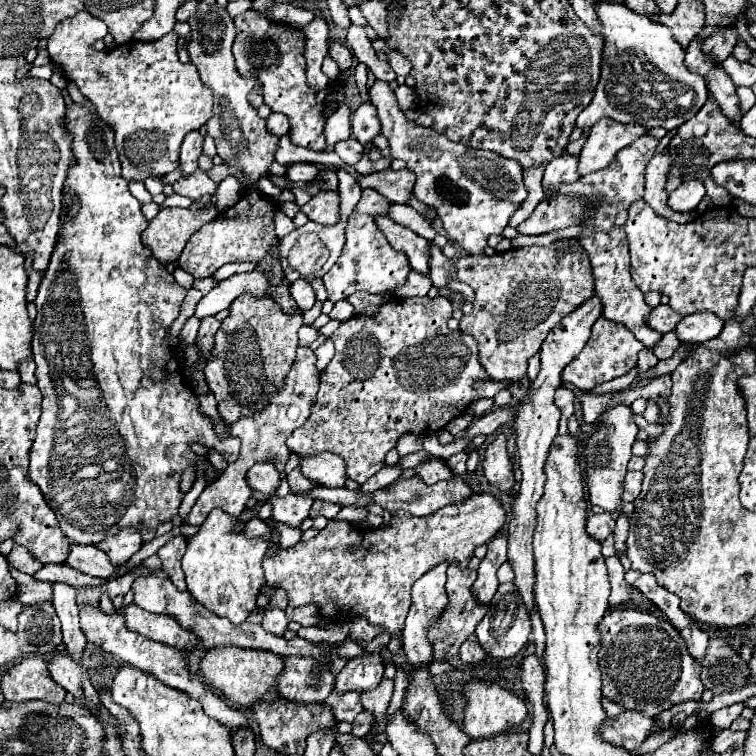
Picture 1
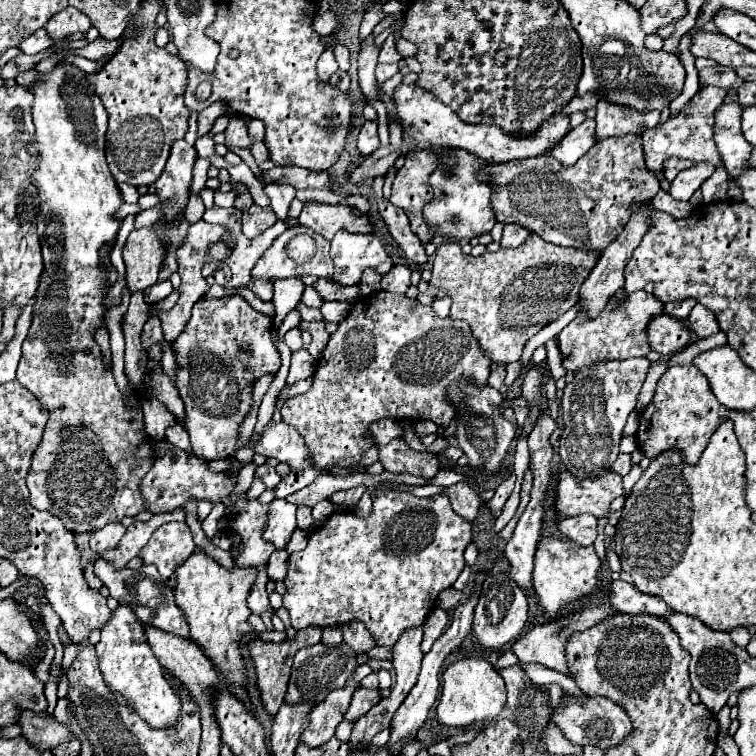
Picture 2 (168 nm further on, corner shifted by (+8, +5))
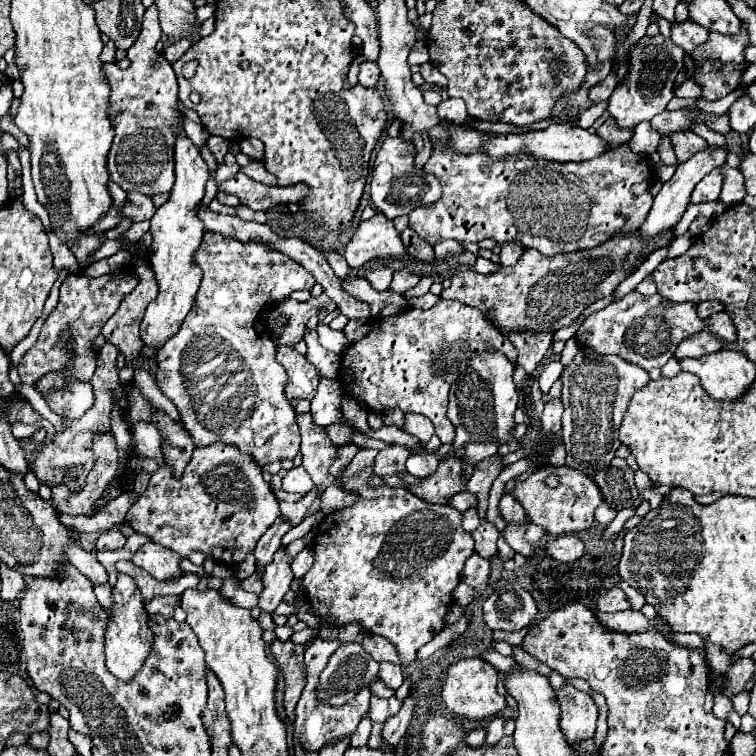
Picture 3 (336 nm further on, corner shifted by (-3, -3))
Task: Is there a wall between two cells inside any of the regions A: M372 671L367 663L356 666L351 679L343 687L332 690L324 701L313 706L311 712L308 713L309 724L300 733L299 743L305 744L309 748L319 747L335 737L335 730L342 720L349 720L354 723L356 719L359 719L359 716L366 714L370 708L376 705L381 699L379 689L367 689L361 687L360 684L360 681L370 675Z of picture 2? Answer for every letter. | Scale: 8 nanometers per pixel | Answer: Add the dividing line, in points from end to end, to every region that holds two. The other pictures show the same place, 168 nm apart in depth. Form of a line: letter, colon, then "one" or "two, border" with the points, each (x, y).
A: two, border (360, 687), (351, 695), (348, 707), (343, 714), (345, 719)

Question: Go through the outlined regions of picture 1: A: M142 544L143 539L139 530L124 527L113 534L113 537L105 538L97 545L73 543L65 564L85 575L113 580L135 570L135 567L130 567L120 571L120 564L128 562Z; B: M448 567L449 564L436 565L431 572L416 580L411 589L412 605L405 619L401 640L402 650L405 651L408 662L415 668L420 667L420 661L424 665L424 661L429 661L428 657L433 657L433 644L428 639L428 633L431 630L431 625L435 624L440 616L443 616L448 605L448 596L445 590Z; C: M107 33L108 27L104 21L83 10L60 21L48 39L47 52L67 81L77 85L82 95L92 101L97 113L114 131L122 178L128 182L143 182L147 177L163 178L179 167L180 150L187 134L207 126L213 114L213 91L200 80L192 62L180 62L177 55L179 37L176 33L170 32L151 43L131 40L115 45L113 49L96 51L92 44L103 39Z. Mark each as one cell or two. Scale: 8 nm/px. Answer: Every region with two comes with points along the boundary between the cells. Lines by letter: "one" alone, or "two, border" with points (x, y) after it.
A: two, border (94, 546), (99, 548), (111, 561), (119, 564)
B: one
C: one

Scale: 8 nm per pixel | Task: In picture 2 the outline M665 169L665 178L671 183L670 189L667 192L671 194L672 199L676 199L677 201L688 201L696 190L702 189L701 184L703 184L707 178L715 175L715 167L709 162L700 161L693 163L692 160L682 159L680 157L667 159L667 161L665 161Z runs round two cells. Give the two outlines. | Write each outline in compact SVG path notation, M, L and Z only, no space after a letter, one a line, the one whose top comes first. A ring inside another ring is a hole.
M673 157L665 161L665 178L669 183L672 183L677 173L681 170L688 169L692 167L692 160L682 159L678 157Z
M709 162L693 163L692 167L677 173L667 192L671 194L672 199L688 201L696 190L702 189L701 184L713 175L715 167Z

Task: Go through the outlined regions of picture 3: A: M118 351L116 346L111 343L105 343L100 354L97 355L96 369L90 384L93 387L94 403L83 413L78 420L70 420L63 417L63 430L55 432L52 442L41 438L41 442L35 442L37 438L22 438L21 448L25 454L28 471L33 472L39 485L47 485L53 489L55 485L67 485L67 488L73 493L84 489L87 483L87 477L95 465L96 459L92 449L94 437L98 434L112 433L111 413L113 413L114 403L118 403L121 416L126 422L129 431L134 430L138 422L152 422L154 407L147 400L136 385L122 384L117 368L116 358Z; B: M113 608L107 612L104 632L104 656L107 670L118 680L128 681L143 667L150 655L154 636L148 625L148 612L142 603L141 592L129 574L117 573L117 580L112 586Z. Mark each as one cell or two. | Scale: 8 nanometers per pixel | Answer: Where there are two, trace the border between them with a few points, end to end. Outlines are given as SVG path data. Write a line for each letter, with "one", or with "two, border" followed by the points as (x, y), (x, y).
A: one
B: one

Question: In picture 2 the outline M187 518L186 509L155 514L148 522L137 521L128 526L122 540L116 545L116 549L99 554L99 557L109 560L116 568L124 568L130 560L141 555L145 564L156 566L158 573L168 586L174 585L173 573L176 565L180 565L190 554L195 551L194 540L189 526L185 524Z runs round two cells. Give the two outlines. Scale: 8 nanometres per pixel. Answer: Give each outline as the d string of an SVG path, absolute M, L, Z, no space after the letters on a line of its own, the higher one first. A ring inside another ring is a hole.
M186 509L155 514L148 522L137 521L128 526L122 540L116 545L116 549L99 554L99 557L109 560L116 568L124 568L130 560L140 555L140 552L148 544L152 534L163 524L170 522L186 522Z
M170 522L154 531L140 555L145 564L156 566L164 582L172 586L175 566L180 565L194 551L195 545L189 526L184 522Z

